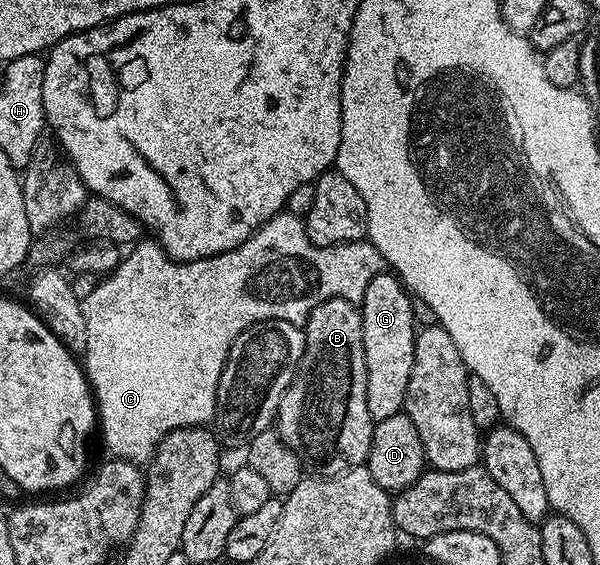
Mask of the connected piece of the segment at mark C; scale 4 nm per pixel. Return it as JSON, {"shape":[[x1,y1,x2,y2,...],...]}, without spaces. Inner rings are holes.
{"shape":[[287,211,270,218,253,237,246,239,246,243,225,253,197,261,175,261,173,257,169,257,168,252,161,245,156,244,155,240,141,239,137,241,121,256,119,267,103,279,97,280,94,291,82,302,86,319,86,343,82,354,82,365,86,370,86,376,94,394,94,404,98,410,98,433,104,436,104,445,112,452,109,454,116,459,132,458,137,465,147,466,152,456,156,454,160,440,167,433,173,433,176,429,193,428,194,421,184,417,184,405,196,405,195,424,200,427,207,426,210,421,210,407,215,406,216,403,218,383,228,358,228,352,234,339,238,339,238,335,242,335,242,331,246,331,259,321,289,321,295,325,303,326,308,313,314,311,314,307,318,307,318,303,326,303,326,299,341,297,347,301,359,303,366,295,366,287,370,283,370,279,374,279,381,269,382,258,371,241,367,239,351,241,330,247,316,245,308,238,308,232,304,229,304,221,299,216]]}

